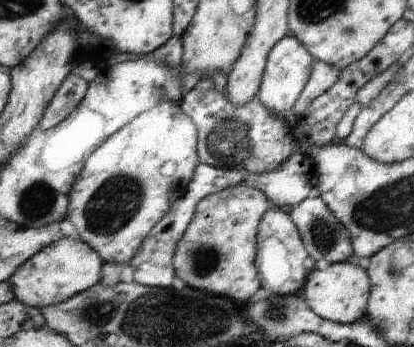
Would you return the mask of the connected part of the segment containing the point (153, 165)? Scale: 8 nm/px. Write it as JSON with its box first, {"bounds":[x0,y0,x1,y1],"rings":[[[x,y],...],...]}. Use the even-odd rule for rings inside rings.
{"bounds":[65,102,200,263],"rings":[[[162,102],[149,108],[106,139],[86,160],[69,191],[69,210],[65,217],[75,225],[81,241],[96,251],[104,262],[128,263],[133,259],[141,247],[141,241],[147,238],[153,225],[165,217],[174,201],[185,195],[187,183],[200,164],[196,152],[197,143],[197,127],[183,113],[179,102]],[[165,163],[173,165],[173,173],[169,176],[161,173],[161,167]]]}

